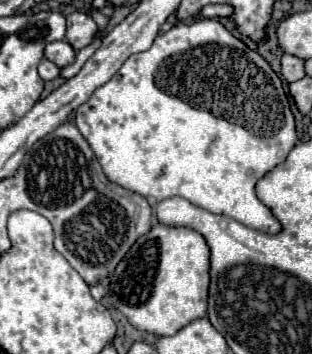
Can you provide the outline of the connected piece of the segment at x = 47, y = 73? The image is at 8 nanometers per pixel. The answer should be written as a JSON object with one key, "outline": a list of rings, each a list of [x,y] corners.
{"outline":[[[43,58],[43,60],[39,62],[39,76],[41,76],[43,80],[55,80],[59,74],[61,74],[61,68],[55,66],[53,62],[49,62],[47,58]]]}

